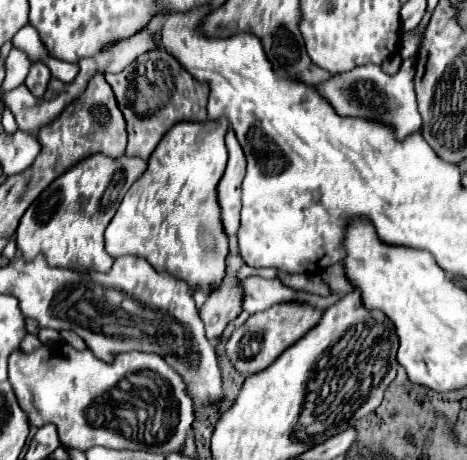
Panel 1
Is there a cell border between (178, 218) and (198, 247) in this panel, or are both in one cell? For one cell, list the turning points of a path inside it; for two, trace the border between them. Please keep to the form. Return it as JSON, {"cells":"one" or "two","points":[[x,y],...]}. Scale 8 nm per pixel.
{"cells":"one","points":[[188,236]]}

